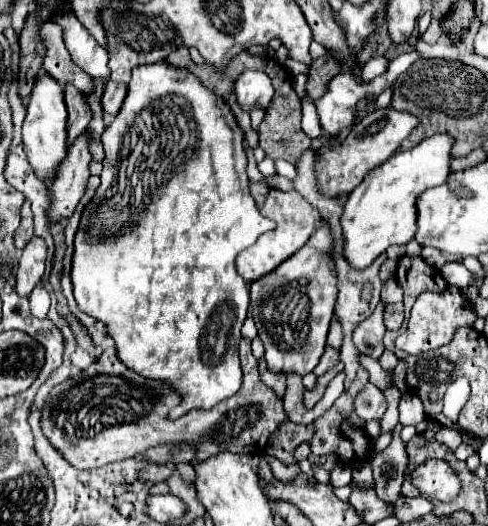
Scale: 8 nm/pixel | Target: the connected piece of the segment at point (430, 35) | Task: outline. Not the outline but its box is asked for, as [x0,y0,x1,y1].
[418,17,442,43]

